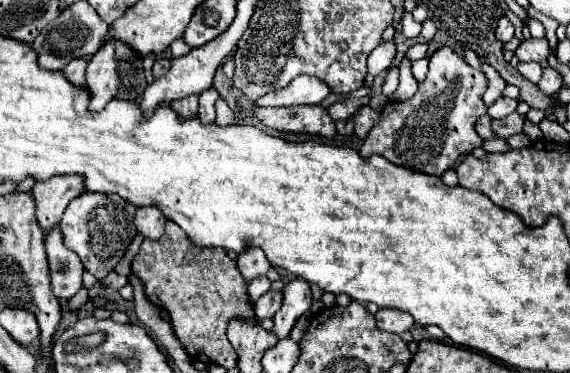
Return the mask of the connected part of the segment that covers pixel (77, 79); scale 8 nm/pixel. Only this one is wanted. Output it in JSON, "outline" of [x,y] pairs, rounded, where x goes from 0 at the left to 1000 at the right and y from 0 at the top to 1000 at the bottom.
{"outline":[[[132,155],[128,166],[121,166],[118,177],[114,177],[114,188],[111,188],[111,198],[114,198],[114,209],[128,225],[128,231],[149,231],[149,182],[153,182],[153,161],[139,161],[139,155]]]}

